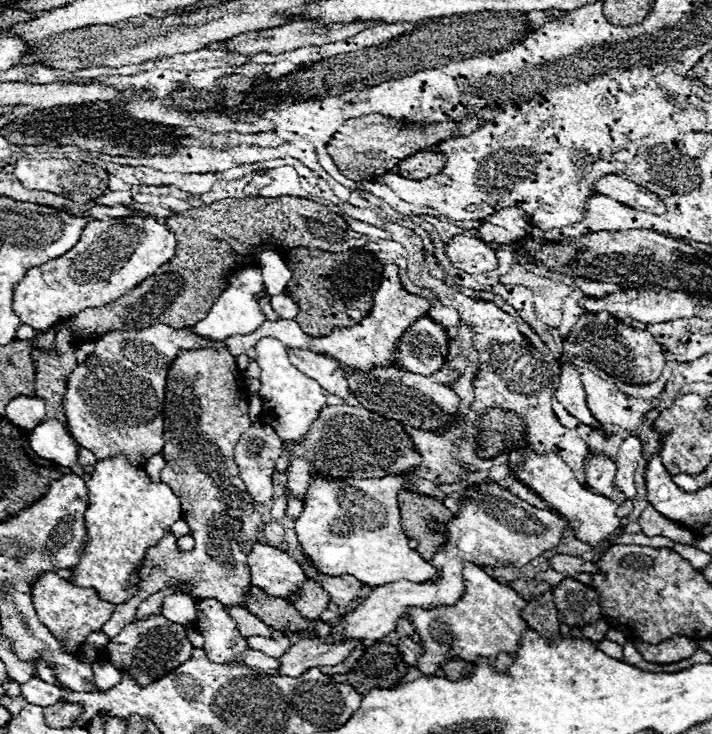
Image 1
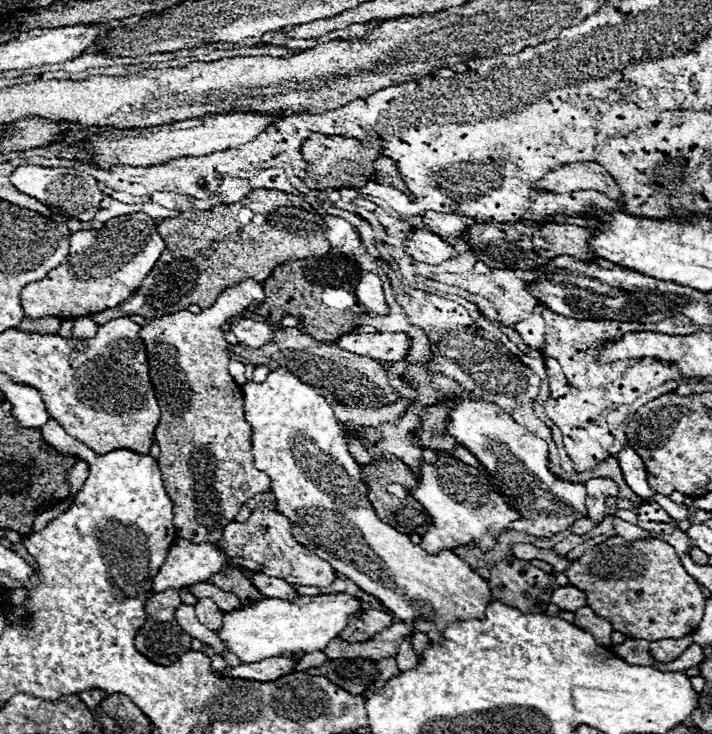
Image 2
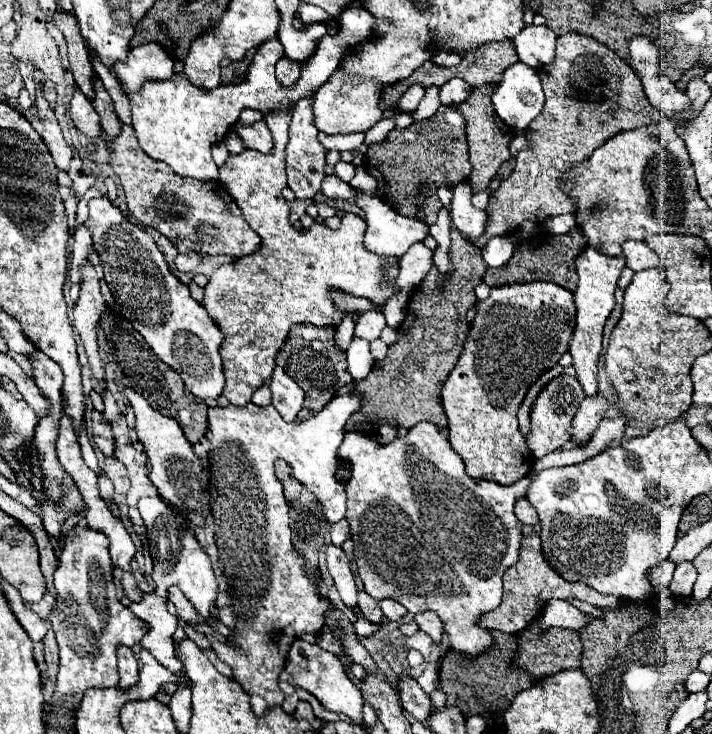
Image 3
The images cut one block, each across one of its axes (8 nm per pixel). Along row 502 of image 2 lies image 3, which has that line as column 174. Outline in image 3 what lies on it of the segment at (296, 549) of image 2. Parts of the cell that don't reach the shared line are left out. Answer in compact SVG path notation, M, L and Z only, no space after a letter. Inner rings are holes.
M188 252L188 254L178 254L176 260L176 270L178 272L190 272L190 270L196 270L196 266L200 266L200 256L196 252Z

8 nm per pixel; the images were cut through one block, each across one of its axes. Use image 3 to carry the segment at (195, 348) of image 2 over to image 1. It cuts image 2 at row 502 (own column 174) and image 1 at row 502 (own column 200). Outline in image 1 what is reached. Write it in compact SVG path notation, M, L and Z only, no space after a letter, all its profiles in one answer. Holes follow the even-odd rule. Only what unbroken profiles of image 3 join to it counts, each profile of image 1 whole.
M206 348L206 350L182 350L178 358L174 360L168 378L166 378L166 404L164 404L164 448L162 456L166 460L166 466L162 468L162 482L172 488L172 492L180 498L182 504L182 518L188 522L190 532L196 540L196 548L186 556L178 552L176 548L176 536L168 530L164 540L160 540L154 548L150 548L145 554L142 566L136 572L130 574L128 584L138 586L138 594L134 594L126 604L120 604L112 616L104 624L106 636L116 636L122 632L126 624L134 620L136 608L152 594L178 584L182 590L186 590L188 596L204 598L204 596L218 596L218 600L224 606L244 606L244 598L248 590L252 588L250 580L250 568L248 568L248 554L252 546L258 542L260 528L264 526L264 518L256 514L254 500L248 494L238 466L234 462L234 446L240 438L240 434L252 426L252 420L248 416L248 384L242 378L240 370L236 368L234 356L226 348Z

